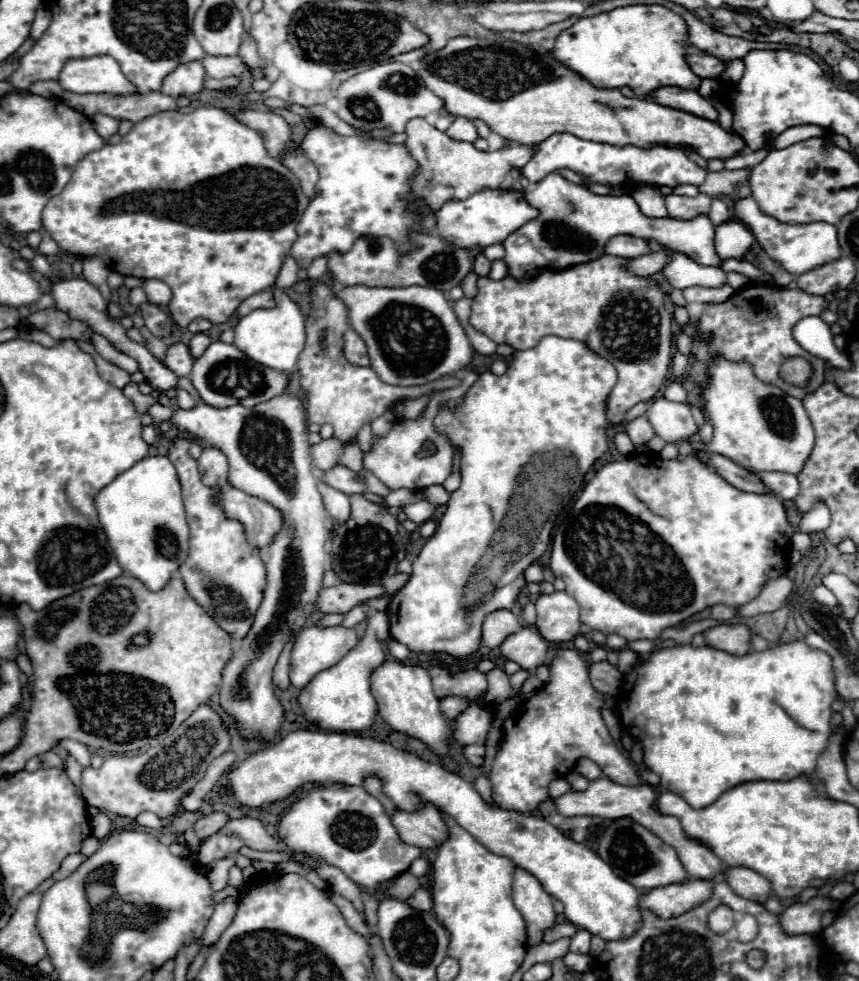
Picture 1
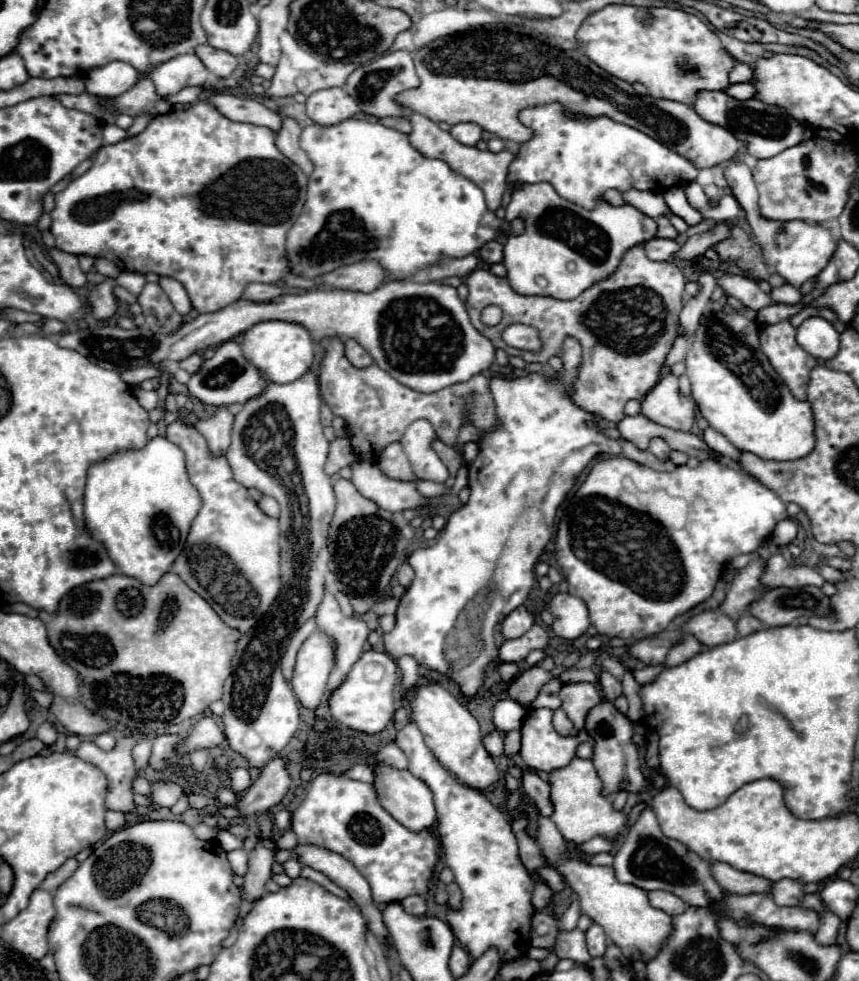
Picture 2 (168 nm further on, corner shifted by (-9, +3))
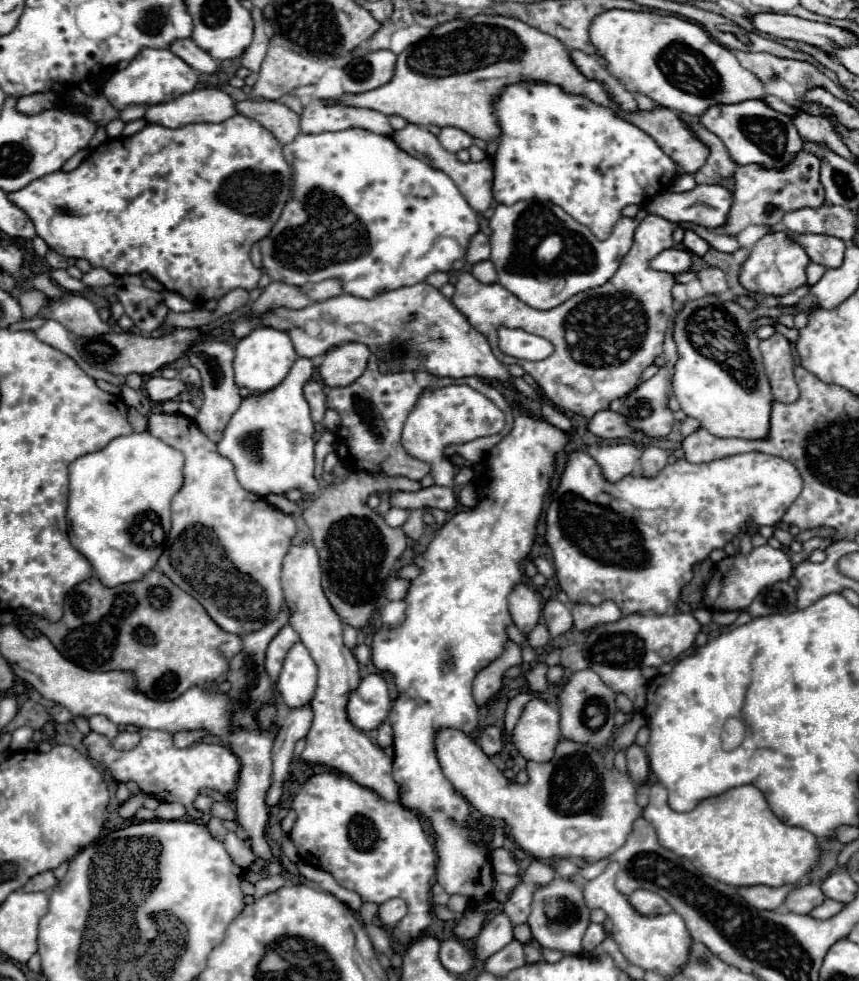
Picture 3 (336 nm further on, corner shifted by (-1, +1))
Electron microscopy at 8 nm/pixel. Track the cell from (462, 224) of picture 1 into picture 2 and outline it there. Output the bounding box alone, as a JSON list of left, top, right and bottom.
[287,120,525,280]

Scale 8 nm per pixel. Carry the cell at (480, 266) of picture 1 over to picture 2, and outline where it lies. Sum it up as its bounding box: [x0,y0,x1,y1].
[479,240,503,264]

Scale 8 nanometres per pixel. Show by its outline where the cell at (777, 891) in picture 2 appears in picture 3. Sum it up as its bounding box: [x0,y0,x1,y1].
[785,884,825,914]

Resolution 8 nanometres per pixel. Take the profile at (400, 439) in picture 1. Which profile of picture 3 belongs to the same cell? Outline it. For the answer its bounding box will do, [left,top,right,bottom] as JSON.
[403,386,505,486]

